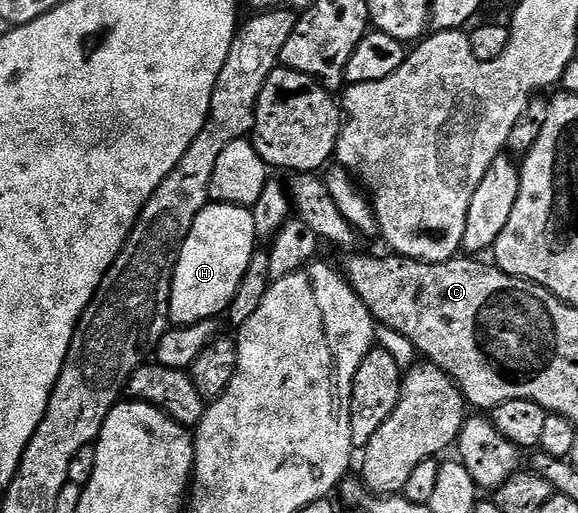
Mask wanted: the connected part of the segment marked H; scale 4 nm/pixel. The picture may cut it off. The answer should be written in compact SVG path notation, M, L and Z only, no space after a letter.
M213 202L205 206L199 216L195 216L195 224L187 236L181 249L181 255L173 277L173 291L169 301L170 319L178 326L195 324L208 318L217 318L228 311L235 300L235 292L239 292L239 284L251 264L253 255L258 253L257 222L253 218L252 209L244 206L233 206L229 202Z

